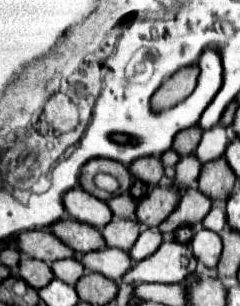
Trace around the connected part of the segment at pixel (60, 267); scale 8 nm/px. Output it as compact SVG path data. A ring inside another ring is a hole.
M73 257L65 259L65 261L53 261L51 263L51 269L53 269L53 275L69 285L75 285L77 279L83 275L83 265L79 261L75 261Z

